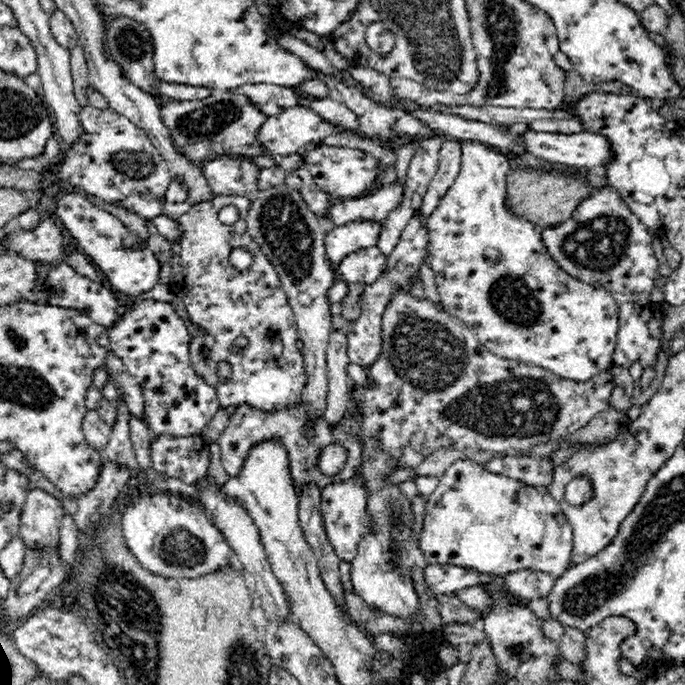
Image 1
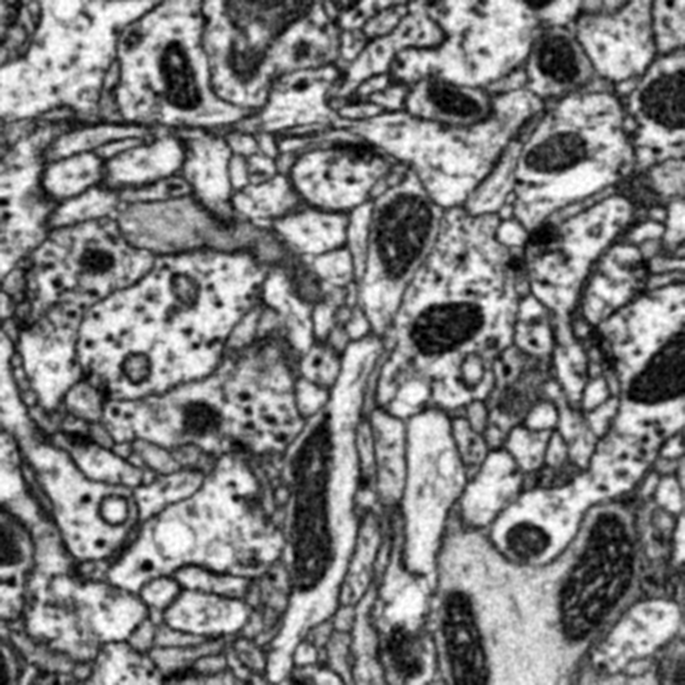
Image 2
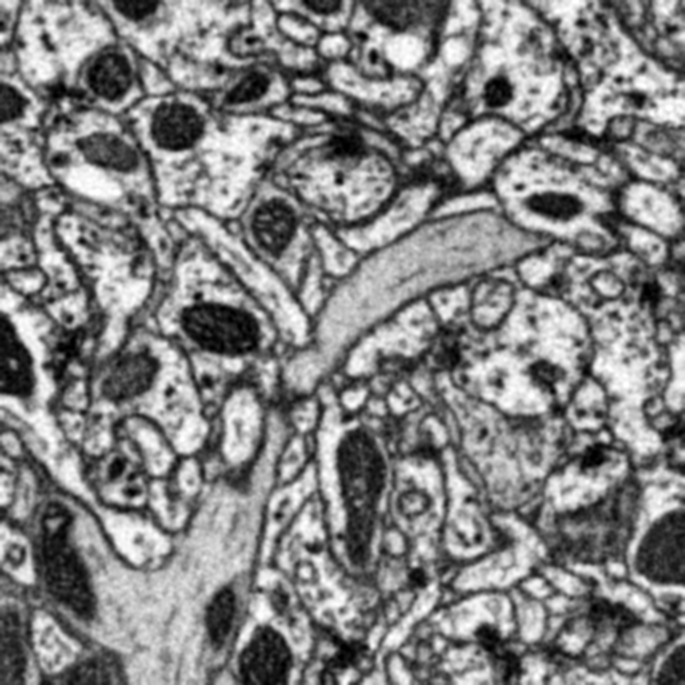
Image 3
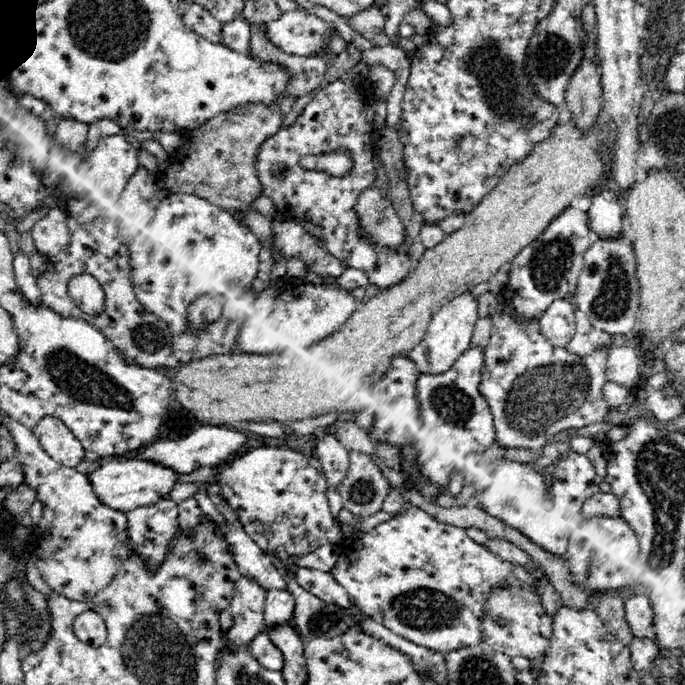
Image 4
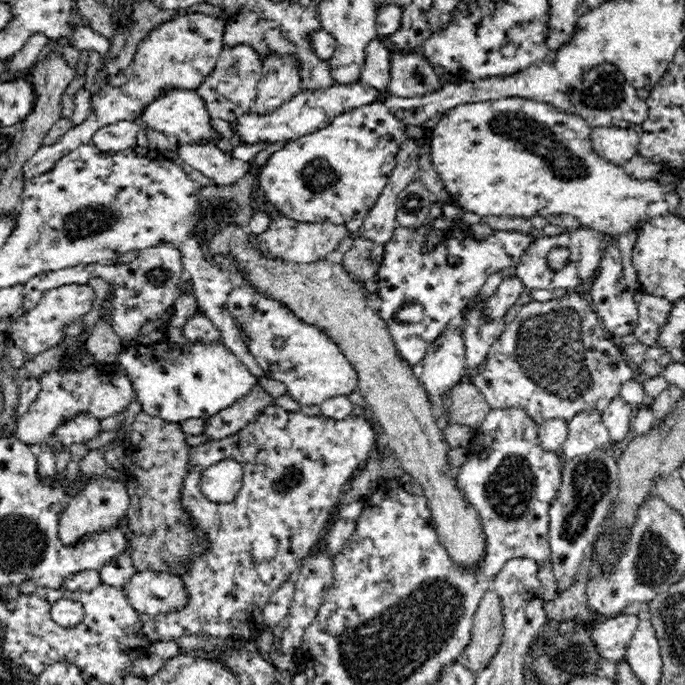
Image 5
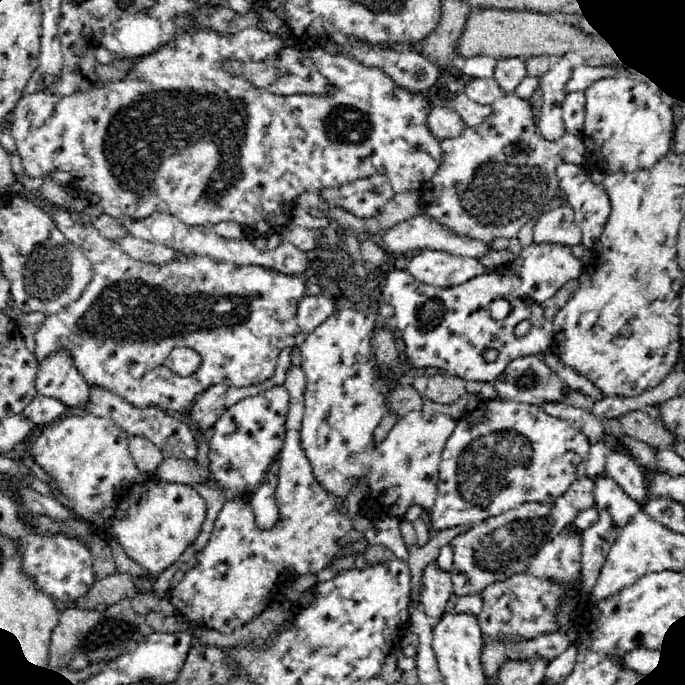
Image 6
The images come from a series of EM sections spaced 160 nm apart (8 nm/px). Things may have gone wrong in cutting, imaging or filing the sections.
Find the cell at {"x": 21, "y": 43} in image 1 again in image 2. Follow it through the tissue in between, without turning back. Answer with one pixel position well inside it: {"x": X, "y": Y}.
{"x": 679, "y": 19}

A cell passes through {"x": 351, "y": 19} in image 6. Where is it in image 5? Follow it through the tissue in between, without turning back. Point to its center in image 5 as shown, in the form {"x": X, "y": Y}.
{"x": 659, "y": 552}

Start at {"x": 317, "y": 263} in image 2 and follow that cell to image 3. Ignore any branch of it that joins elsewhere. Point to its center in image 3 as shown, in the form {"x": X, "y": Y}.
{"x": 338, "y": 260}

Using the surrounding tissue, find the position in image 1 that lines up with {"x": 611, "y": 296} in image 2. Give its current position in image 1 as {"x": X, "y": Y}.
{"x": 77, "y": 306}

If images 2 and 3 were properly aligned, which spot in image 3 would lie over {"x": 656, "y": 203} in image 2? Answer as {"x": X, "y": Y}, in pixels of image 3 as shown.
{"x": 23, "y": 207}

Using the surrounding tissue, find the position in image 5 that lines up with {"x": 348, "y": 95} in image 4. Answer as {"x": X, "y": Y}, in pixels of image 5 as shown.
{"x": 258, "y": 572}

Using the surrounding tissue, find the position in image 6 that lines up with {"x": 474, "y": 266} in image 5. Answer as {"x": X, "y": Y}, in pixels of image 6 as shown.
{"x": 506, "y": 293}

